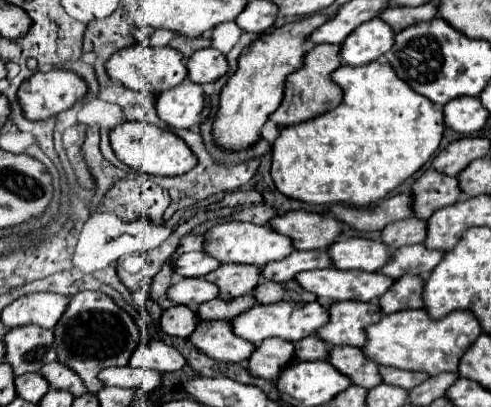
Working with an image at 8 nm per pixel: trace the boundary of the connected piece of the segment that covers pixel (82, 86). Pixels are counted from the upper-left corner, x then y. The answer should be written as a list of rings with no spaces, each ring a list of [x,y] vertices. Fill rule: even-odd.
[[[72,71],[36,73],[18,89],[18,103],[30,121],[56,117],[70,109],[86,93],[86,83]]]

